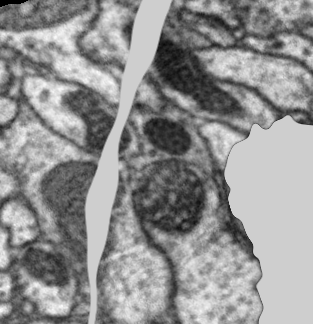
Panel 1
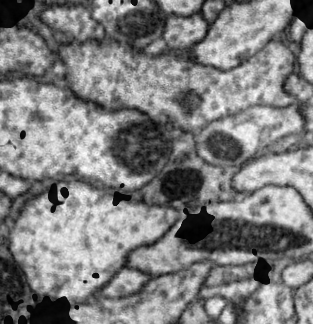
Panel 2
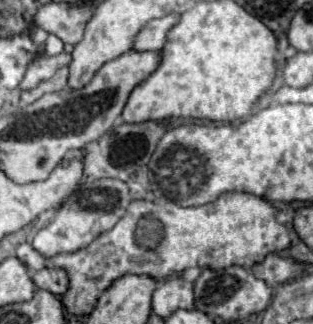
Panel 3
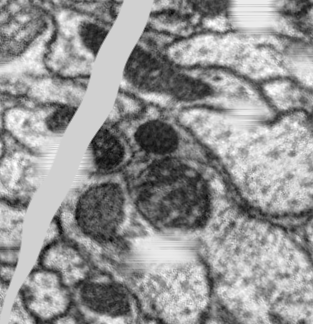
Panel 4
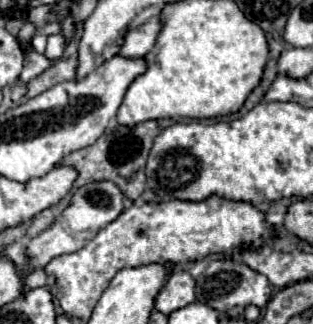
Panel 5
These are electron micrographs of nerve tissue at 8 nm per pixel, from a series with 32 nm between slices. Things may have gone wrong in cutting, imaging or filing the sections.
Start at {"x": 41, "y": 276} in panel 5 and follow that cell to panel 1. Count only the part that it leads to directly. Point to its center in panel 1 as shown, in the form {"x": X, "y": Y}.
{"x": 4, "y": 109}

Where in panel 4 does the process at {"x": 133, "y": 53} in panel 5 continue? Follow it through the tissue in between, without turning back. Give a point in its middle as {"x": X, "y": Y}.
{"x": 287, "y": 97}

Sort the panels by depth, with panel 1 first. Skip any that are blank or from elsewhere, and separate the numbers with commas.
1, 4, 3, 2, 5

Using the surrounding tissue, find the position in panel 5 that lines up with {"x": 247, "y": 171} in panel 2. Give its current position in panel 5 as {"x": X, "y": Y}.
{"x": 68, "y": 184}

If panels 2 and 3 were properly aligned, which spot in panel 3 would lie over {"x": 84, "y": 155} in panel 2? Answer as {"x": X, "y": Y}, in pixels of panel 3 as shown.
{"x": 227, "y": 145}

